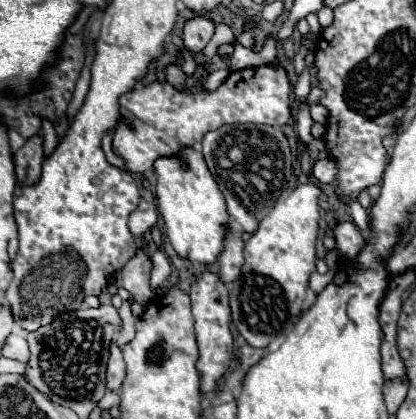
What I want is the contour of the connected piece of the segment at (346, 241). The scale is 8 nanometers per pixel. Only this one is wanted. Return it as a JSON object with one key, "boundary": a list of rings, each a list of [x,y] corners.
{"boundary":[[[334,220],[330,224],[330,228],[332,228],[334,236],[336,236],[338,250],[340,250],[342,258],[346,262],[354,262],[356,256],[364,248],[364,238],[362,238],[360,230],[352,222],[346,222],[346,220]]]}

